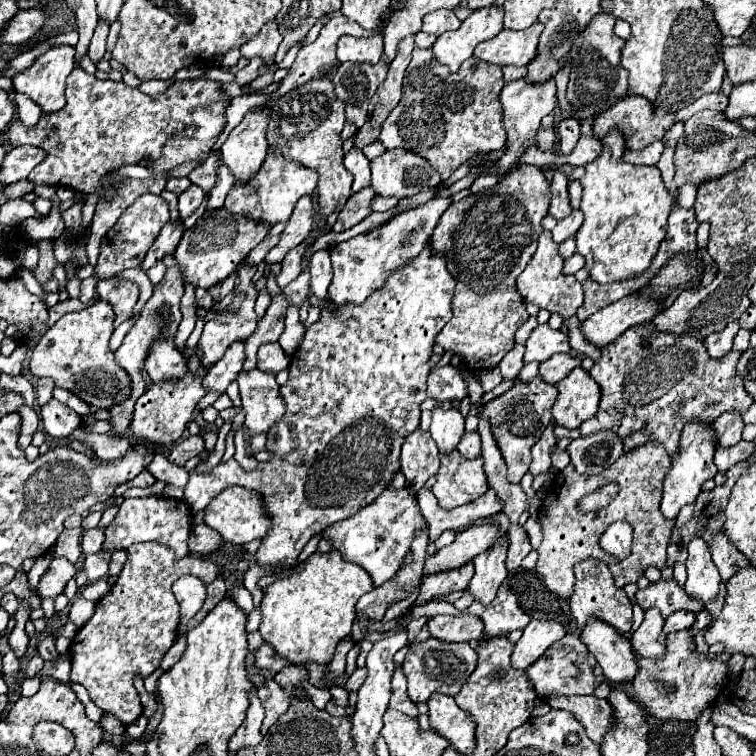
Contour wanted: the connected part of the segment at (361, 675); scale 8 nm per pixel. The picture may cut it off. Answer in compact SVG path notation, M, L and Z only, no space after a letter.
M356 668L356 672L348 678L344 690L346 690L346 692L356 692L356 690L362 686L364 678L366 678L366 668Z

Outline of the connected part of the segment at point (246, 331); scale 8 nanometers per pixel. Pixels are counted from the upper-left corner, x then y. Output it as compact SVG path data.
M240 264L238 266L238 278L236 278L236 298L232 300L232 304L228 306L228 314L220 314L220 316L214 316L210 322L204 324L204 332L200 336L200 342L198 342L198 350L202 354L202 364L204 368L208 370L214 362L218 362L224 352L238 340L246 340L250 338L250 334L254 334L256 330L256 324L258 324L258 318L256 318L256 312L254 312L254 302L256 302L256 288L252 284L252 276L256 272L256 266L244 266Z

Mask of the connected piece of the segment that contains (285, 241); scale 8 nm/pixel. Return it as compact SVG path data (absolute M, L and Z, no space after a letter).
M304 196L296 202L296 208L284 228L284 232L280 234L280 242L278 246L274 246L268 256L266 256L266 264L280 264L284 260L284 256L296 248L300 242L306 240L310 228L312 228L312 198Z

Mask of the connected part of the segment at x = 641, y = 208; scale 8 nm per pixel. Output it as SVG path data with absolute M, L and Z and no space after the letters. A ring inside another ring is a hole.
M610 130L606 138L602 138L602 154L594 162L586 164L586 174L580 180L582 182L582 206L586 220L580 226L576 234L576 252L584 256L586 270L590 278L594 278L598 284L610 284L610 282L622 282L630 280L638 274L644 274L648 266L652 264L652 258L658 252L658 246L666 234L666 220L672 208L672 196L668 194L660 170L654 166L632 166L622 162L622 154L626 150L624 138L618 130Z

